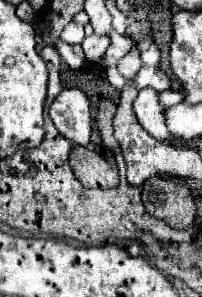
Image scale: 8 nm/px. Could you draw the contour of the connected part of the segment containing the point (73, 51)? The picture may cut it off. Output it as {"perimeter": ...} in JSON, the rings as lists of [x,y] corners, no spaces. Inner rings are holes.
{"perimeter":[[[61,39],[55,41],[55,49],[57,53],[61,55],[61,59],[69,65],[69,67],[81,67],[85,63],[85,55],[83,55],[83,49],[81,45],[69,45]]]}

